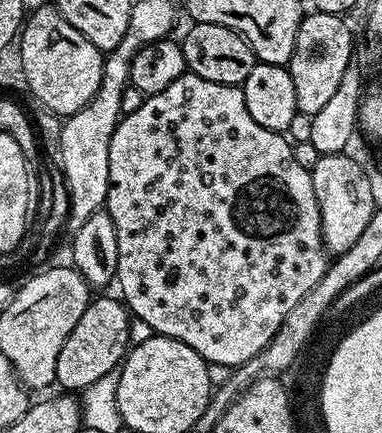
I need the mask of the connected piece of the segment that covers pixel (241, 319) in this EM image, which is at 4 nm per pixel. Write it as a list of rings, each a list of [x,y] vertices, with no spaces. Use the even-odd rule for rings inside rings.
[[[188,70],[180,78],[176,78],[176,82],[172,82],[172,86],[160,90],[160,94],[147,96],[144,106],[140,106],[140,110],[135,110],[133,114],[122,116],[119,119],[116,130],[112,134],[112,142],[108,146],[108,182],[110,185],[108,186],[104,211],[112,218],[112,222],[116,226],[116,246],[118,247],[116,288],[122,291],[120,293],[121,299],[137,319],[148,322],[151,333],[179,340],[184,342],[184,346],[192,346],[192,350],[196,350],[196,354],[203,356],[207,364],[223,364],[235,370],[246,364],[250,359],[256,358],[272,342],[273,336],[280,330],[281,324],[288,317],[288,312],[292,310],[292,306],[296,306],[296,302],[300,302],[300,298],[304,298],[304,294],[308,294],[308,290],[312,290],[312,286],[316,286],[316,282],[320,282],[320,278],[326,273],[328,253],[325,244],[322,242],[320,206],[316,202],[316,190],[312,190],[310,169],[300,166],[300,162],[296,162],[291,141],[283,133],[264,130],[264,126],[260,126],[260,122],[253,120],[252,114],[248,114],[248,105],[244,103],[244,94],[241,87],[221,84],[220,82],[208,82],[208,78],[200,78],[195,72]]]

